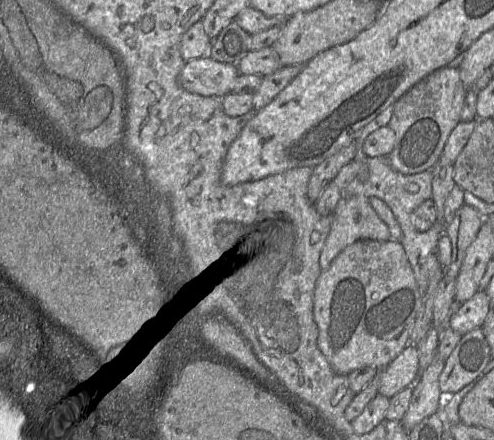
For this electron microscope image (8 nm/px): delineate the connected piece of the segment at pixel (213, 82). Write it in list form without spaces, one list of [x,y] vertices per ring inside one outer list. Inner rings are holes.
[[[200,57],[185,63],[177,82],[190,93],[222,99],[231,92],[238,75],[237,65],[221,63],[210,57]]]

